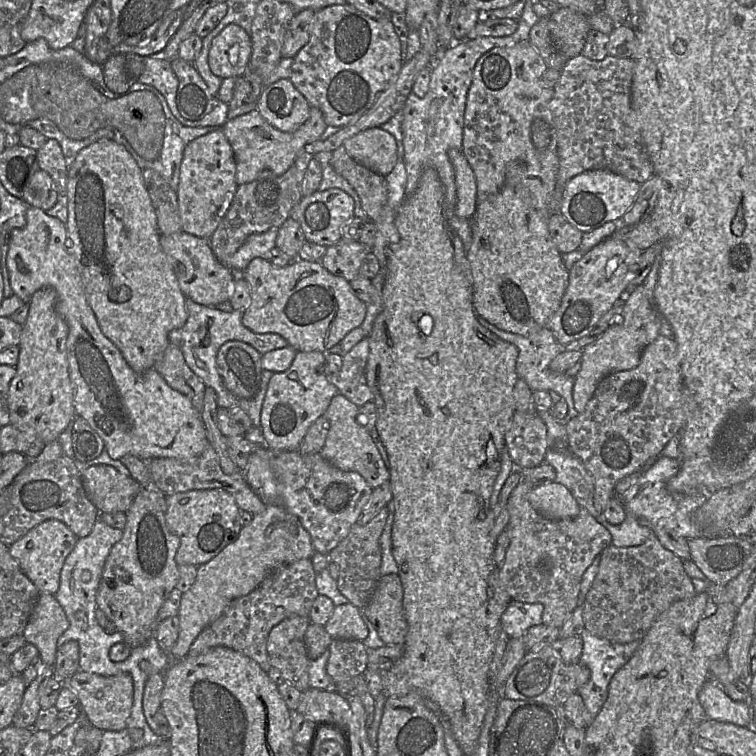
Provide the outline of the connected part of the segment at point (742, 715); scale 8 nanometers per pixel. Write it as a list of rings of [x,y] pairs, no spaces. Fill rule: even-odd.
[[[708,678],[698,698],[708,718],[755,728],[750,702],[732,700],[715,678]]]

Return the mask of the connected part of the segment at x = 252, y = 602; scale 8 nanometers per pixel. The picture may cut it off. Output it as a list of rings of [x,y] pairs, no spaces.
[[[300,559],[276,568],[253,591],[232,600],[223,614],[198,634],[187,656],[197,656],[221,646],[242,653],[254,660],[265,672],[269,671],[271,665],[266,649],[268,634],[287,617],[309,617],[313,602],[319,595],[315,577],[311,559]]]

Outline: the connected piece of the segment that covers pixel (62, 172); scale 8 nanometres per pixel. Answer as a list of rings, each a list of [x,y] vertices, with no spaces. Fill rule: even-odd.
[[[47,139],[46,143],[37,150],[39,168],[50,175],[59,197],[66,194],[68,167],[61,146],[56,140]]]

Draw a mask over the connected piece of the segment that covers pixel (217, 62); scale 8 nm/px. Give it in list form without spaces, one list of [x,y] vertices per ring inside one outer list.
[[[229,24],[212,40],[208,54],[209,67],[221,79],[241,76],[251,51],[249,34],[241,26]]]

